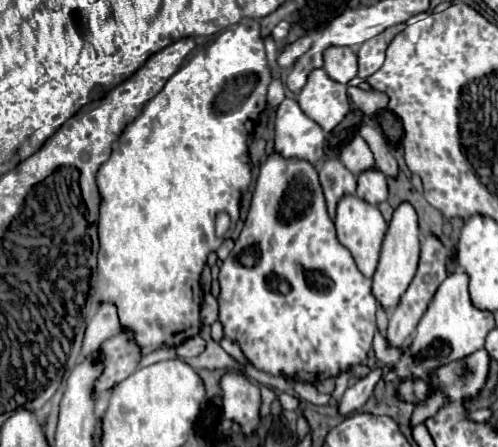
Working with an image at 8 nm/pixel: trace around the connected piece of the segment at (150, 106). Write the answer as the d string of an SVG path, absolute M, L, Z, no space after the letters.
M242 20L240 24L232 26L230 30L222 32L210 46L198 50L168 82L166 86L142 108L142 112L122 130L120 138L116 140L112 148L112 156L100 166L96 174L96 184L100 192L100 218L98 218L98 280L94 286L94 298L96 304L110 302L118 308L118 320L122 332L132 332L134 342L140 348L142 356L148 356L160 348L172 348L184 342L190 336L196 336L202 328L200 320L200 304L202 304L202 288L200 288L200 276L206 266L206 258L210 252L218 250L222 240L214 236L214 222L220 212L228 212L232 220L232 230L238 222L240 214L240 202L244 192L248 190L252 182L250 172L250 158L248 158L248 143L252 133L252 120L256 120L258 112L266 108L266 90L270 84L270 70L264 54L264 42L260 38L260 22L258 20Z

